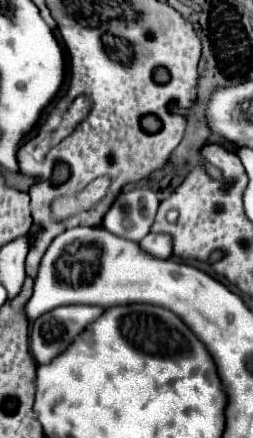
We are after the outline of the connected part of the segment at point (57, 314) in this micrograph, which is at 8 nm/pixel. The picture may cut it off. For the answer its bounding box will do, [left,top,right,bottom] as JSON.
[30,305,102,363]

